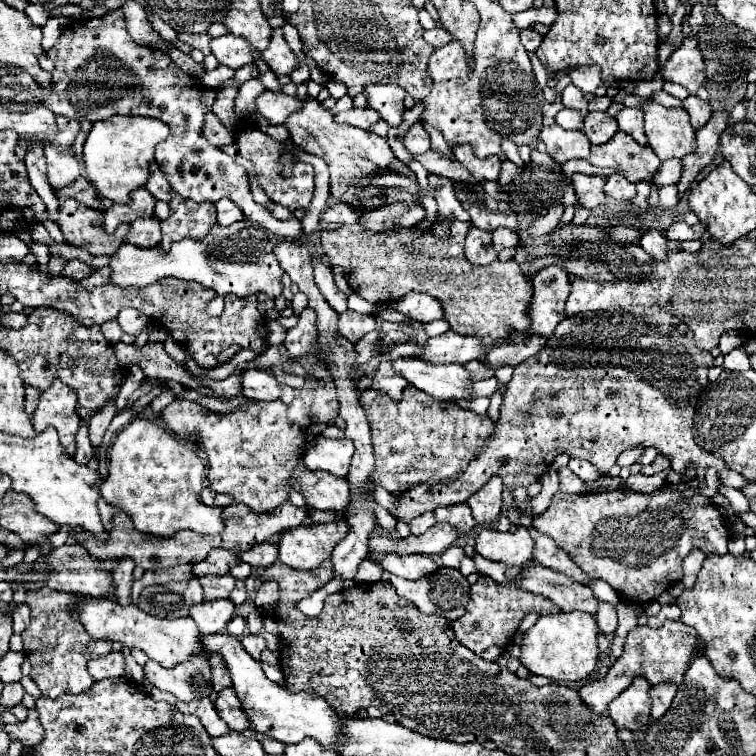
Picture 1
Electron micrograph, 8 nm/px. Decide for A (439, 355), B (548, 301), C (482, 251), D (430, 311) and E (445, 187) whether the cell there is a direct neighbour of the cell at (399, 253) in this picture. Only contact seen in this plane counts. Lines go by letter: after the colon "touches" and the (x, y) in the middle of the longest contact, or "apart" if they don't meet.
A: touches (470, 335)
B: touches (529, 304)
C: touches (467, 258)
D: touches (423, 292)
E: touches (462, 220)

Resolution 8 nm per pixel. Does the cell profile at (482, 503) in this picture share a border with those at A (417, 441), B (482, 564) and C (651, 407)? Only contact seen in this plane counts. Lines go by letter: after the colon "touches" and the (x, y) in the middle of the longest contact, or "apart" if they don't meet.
A: apart
B: apart
C: touches (486, 482)

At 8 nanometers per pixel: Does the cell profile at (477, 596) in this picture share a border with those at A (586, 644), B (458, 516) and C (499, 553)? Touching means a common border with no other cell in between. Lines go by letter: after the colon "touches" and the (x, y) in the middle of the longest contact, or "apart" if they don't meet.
A: touches (550, 613)
B: apart
C: apart

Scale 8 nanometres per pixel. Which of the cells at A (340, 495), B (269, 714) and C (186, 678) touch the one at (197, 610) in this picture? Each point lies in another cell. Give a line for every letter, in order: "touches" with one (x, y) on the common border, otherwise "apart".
A: apart
B: touches (213, 634)
C: apart

